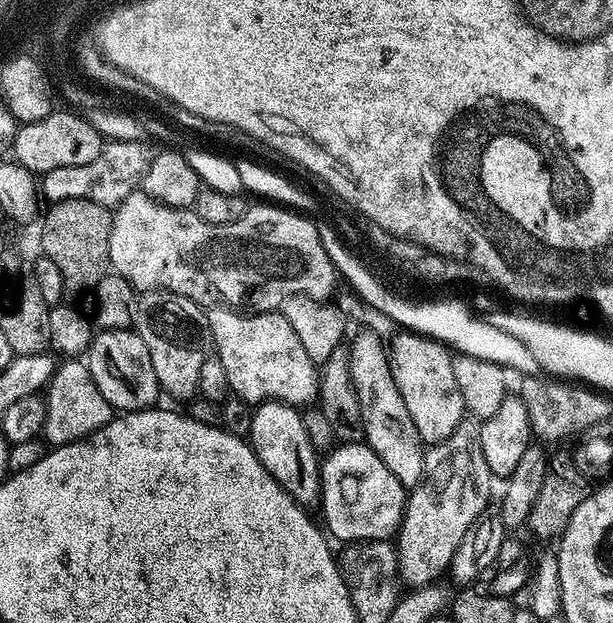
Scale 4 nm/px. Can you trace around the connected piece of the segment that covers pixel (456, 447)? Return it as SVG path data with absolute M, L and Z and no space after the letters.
M465 419L445 441L433 444L424 455L424 479L407 494L404 520L398 530L398 576L409 586L427 585L439 580L449 570L458 543L466 531L489 508L494 478L490 467L486 467L486 455L482 455L482 435L475 420Z

